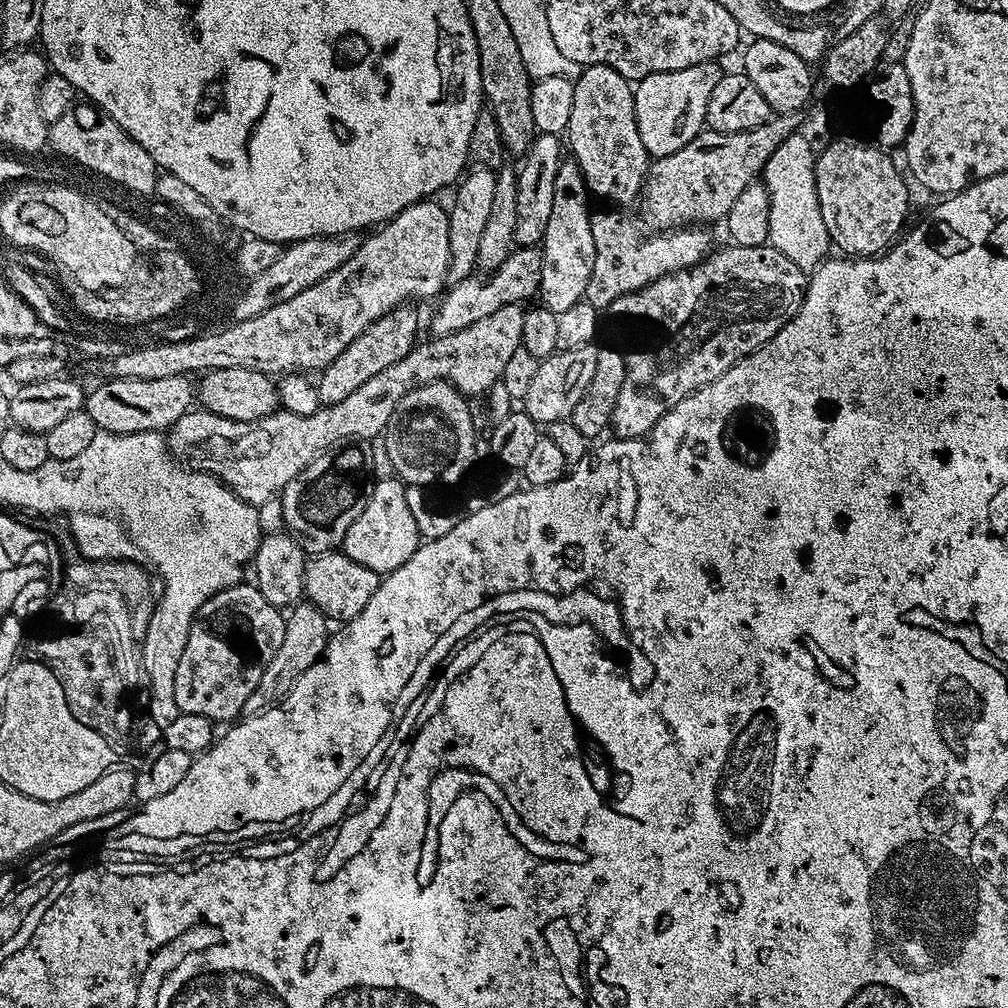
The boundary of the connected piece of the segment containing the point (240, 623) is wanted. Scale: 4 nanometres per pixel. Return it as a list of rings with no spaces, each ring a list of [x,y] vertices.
[[[247,582],[223,588],[207,600],[192,621],[178,674],[174,674],[174,702],[178,702],[180,711],[202,714],[202,718],[213,722],[235,721],[282,643],[285,619],[281,609],[266,602],[260,591]]]

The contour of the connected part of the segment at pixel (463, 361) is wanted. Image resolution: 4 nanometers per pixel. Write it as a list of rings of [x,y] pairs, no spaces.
[[[520,304],[504,305],[500,310],[479,319],[473,325],[466,326],[465,329],[459,329],[448,336],[429,338],[430,340],[425,344],[417,343],[400,361],[375,374],[374,378],[370,378],[368,382],[359,386],[354,394],[350,394],[348,398],[337,404],[321,406],[309,416],[277,410],[268,416],[263,416],[261,420],[231,420],[213,412],[190,410],[182,414],[182,418],[178,418],[178,422],[172,425],[167,433],[168,450],[172,454],[173,461],[179,462],[193,472],[207,472],[209,476],[215,476],[238,498],[242,498],[253,506],[261,506],[260,504],[274,499],[275,496],[277,499],[283,493],[285,486],[299,472],[306,470],[306,466],[310,466],[312,459],[321,456],[326,449],[341,442],[351,441],[353,438],[360,442],[368,442],[371,436],[379,437],[388,427],[392,412],[398,406],[400,399],[420,384],[447,380],[458,391],[463,392],[465,397],[483,397],[488,389],[501,383],[506,362],[513,356],[514,350],[520,347],[524,313],[525,309]]]

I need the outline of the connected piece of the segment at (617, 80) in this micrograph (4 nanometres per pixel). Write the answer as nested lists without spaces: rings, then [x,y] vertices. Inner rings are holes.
[[[589,64],[576,76],[566,144],[572,147],[571,159],[582,170],[595,199],[616,208],[628,208],[641,199],[650,157],[638,134],[633,85],[622,74],[605,64]]]

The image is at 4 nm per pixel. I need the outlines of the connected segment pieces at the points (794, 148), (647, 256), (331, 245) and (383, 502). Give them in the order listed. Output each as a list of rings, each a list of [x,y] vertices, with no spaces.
[[[795,132],[774,150],[762,173],[762,182],[770,194],[769,245],[805,272],[818,268],[827,259],[828,250],[832,248],[818,202],[816,158],[817,153],[807,138]]]
[[[616,208],[595,209],[590,230],[594,230],[594,270],[590,286],[586,286],[586,299],[598,310],[611,309],[618,298],[642,290],[658,278],[693,268],[714,248],[711,234],[700,226],[681,226],[657,231],[657,236],[643,236],[631,214]]]
[[[346,232],[343,236],[315,236],[309,240],[297,240],[296,243],[287,245],[279,253],[276,261],[247,281],[244,293],[238,298],[235,297],[231,305],[231,319],[237,321],[254,318],[270,310],[270,306],[278,306],[294,298],[294,294],[302,294],[302,290],[322,282],[326,274],[334,274],[334,270],[338,270],[342,262],[346,262],[355,254],[360,242],[361,237],[356,232]]]
[[[391,479],[380,480],[377,484],[375,481],[371,485],[366,506],[362,510],[362,514],[358,514],[358,518],[354,518],[354,526],[350,526],[350,530],[346,530],[342,545],[343,552],[350,558],[354,558],[354,562],[358,562],[358,566],[366,566],[366,570],[374,570],[381,574],[398,570],[398,566],[406,563],[420,549],[422,543],[418,525],[414,522],[414,514],[410,514],[410,506],[406,503],[406,487],[399,479]]]

